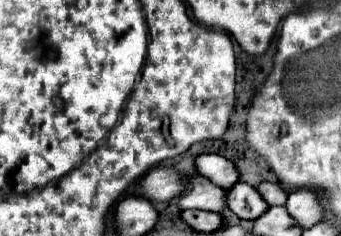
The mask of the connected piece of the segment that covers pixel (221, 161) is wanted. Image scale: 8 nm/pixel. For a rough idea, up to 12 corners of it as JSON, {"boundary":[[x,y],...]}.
{"boundary":[[197,156],[195,170],[223,190],[239,180],[233,162]]}

